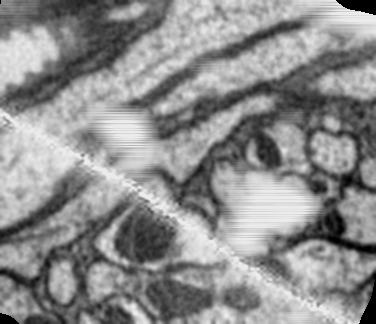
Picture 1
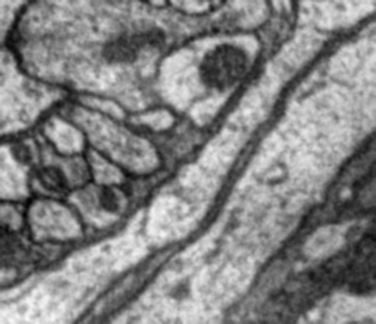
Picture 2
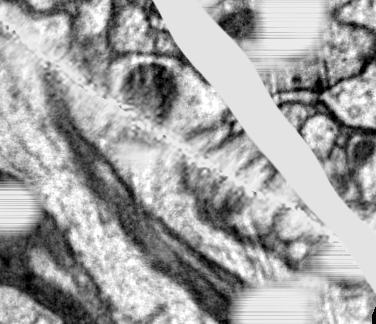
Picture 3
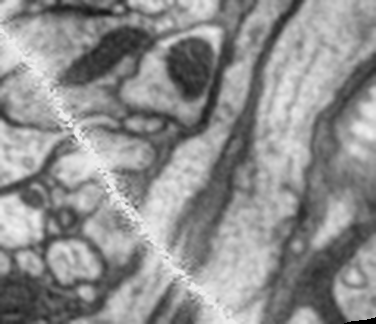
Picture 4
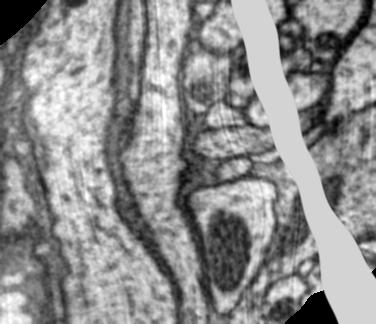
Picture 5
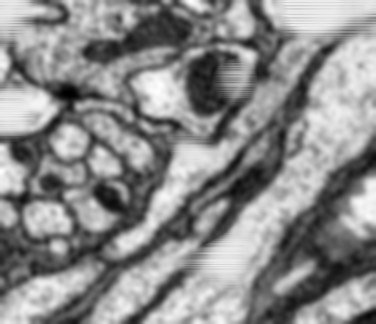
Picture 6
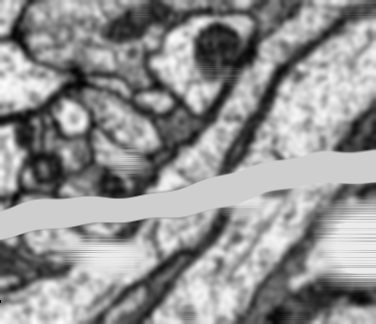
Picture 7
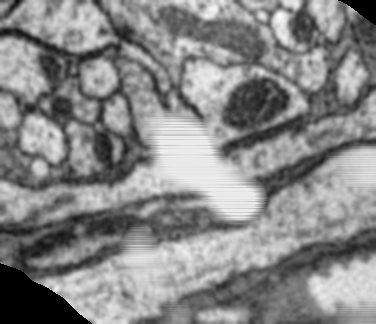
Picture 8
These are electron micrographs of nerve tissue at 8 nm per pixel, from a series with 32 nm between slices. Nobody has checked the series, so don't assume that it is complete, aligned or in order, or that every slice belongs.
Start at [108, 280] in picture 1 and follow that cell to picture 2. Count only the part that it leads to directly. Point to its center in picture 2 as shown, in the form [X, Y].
[91, 35]

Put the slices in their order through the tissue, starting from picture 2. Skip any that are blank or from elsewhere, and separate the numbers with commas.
2, 7, 5, 4, 3, 8, 6, 1

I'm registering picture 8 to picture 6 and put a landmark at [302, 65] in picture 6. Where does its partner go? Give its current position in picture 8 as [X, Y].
[336, 143]

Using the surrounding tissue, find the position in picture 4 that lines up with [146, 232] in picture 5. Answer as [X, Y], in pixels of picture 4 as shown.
[239, 121]

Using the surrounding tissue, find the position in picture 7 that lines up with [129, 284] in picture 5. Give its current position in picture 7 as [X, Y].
[311, 105]

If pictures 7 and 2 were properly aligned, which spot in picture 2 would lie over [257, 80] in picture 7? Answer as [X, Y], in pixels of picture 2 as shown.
[265, 94]

